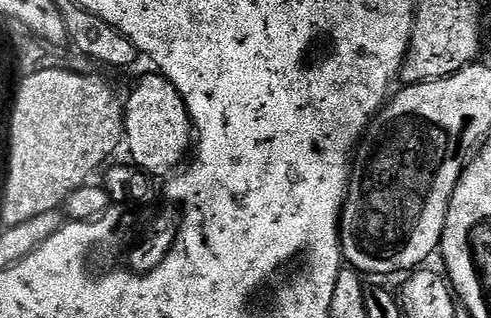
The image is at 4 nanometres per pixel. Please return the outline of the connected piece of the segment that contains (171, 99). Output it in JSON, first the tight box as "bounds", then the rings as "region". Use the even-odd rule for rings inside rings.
{"bounds":[124,72,195,176],"region":[[[151,72],[144,75],[135,84],[130,99],[127,97],[124,102],[124,146],[125,149],[130,149],[129,161],[151,176],[166,174],[169,170],[176,169],[178,165],[179,167],[183,165],[182,157],[185,154],[187,157],[195,138],[191,107],[184,104],[178,89],[166,79],[165,74]]]}

